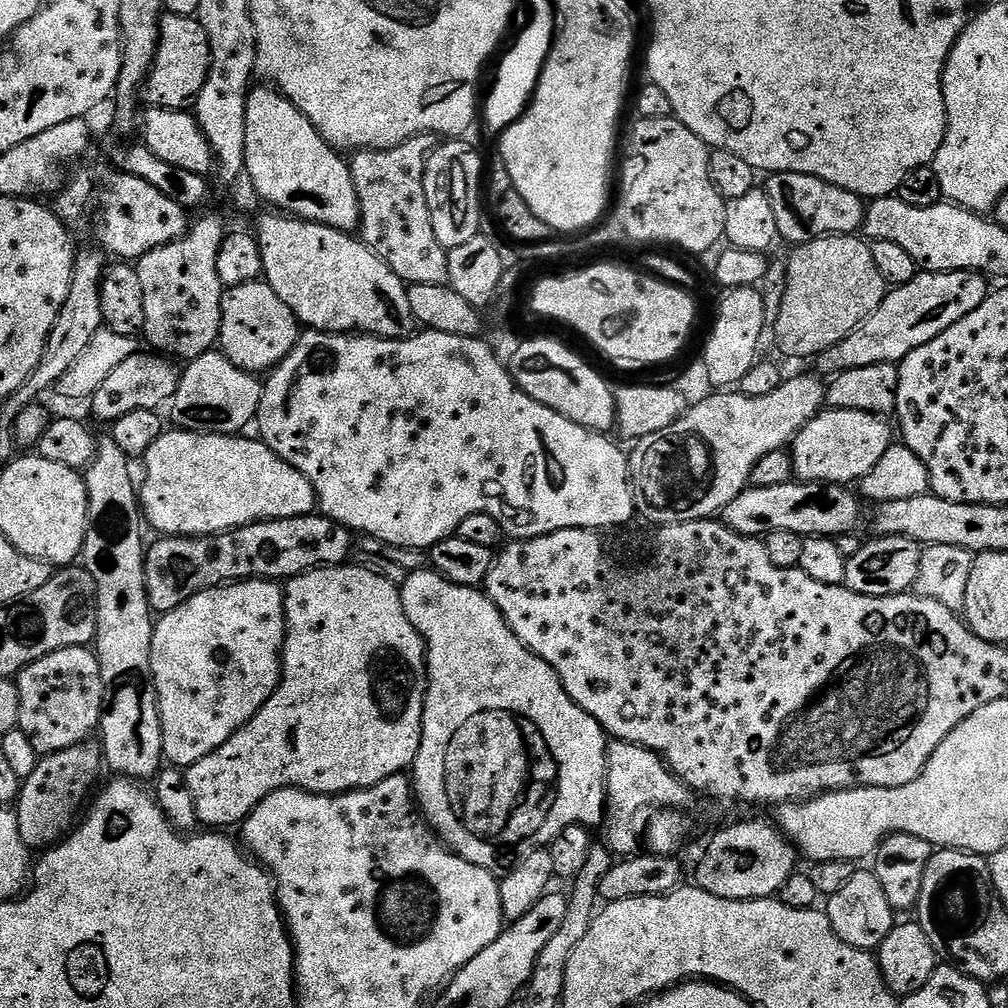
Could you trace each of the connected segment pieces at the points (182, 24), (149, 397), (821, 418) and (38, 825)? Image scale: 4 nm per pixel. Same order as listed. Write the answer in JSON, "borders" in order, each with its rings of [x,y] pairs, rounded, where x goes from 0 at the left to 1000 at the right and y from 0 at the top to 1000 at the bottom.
{"borders":[[[[164,15],[159,21],[159,45],[141,95],[153,107],[186,108],[200,89],[210,64],[208,38],[194,16]]],[[[139,347],[125,355],[89,395],[91,409],[99,418],[110,421],[132,407],[158,406],[162,400],[168,400],[175,393],[179,382],[178,364],[161,351],[147,349]]],[[[814,407],[784,441],[787,469],[807,480],[841,482],[856,476],[887,439],[887,425],[881,420],[880,416],[851,407]]],[[[84,736],[41,753],[34,768],[30,768],[28,773],[23,775],[18,797],[14,802],[22,835],[29,843],[47,843],[72,824],[72,814],[80,809],[88,793],[87,785],[94,780],[95,773],[99,770],[99,758],[101,762],[100,743],[91,736]]]]}

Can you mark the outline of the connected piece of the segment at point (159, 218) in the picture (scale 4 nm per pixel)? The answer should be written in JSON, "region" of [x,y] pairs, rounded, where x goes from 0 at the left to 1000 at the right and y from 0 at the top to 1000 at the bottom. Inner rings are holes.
{"region":[[[115,173],[111,187],[104,188],[103,199],[99,202],[98,245],[104,251],[112,250],[120,259],[134,260],[149,248],[181,237],[188,225],[188,211],[177,204],[177,200],[161,192],[161,188],[153,188],[153,185],[149,185],[149,181],[141,181],[141,177]]]}

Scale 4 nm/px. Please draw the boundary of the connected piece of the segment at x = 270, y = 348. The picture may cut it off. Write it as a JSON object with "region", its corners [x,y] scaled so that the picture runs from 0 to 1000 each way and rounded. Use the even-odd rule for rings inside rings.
{"region":[[[265,280],[241,282],[223,289],[216,345],[225,357],[232,359],[232,363],[251,371],[269,370],[288,351],[288,347],[292,347],[299,328],[300,322],[288,304],[272,292]]]}

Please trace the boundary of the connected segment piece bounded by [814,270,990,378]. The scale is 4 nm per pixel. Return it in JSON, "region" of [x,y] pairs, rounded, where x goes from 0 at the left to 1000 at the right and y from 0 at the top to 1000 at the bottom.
{"region":[[[910,269],[908,276],[898,282],[888,283],[878,293],[876,300],[863,312],[861,317],[844,329],[835,339],[823,343],[809,354],[809,368],[814,374],[824,375],[831,369],[851,367],[851,363],[872,361],[892,362],[911,343],[919,343],[935,327],[942,327],[946,319],[966,312],[982,293],[981,279],[970,270],[918,270]]]}

